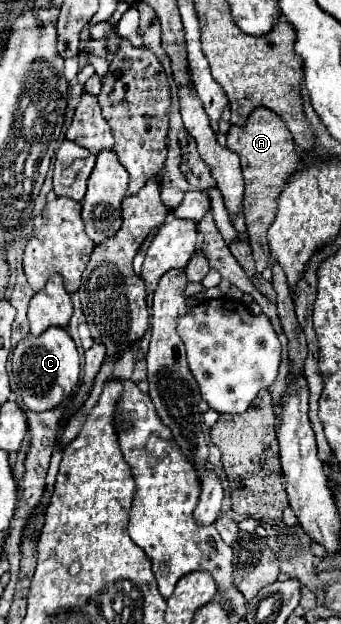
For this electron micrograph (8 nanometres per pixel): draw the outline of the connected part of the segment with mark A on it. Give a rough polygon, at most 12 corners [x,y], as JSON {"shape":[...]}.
{"shape":[[259,106],[227,144],[245,176],[243,216],[257,272],[267,230],[301,156],[285,122]]}

